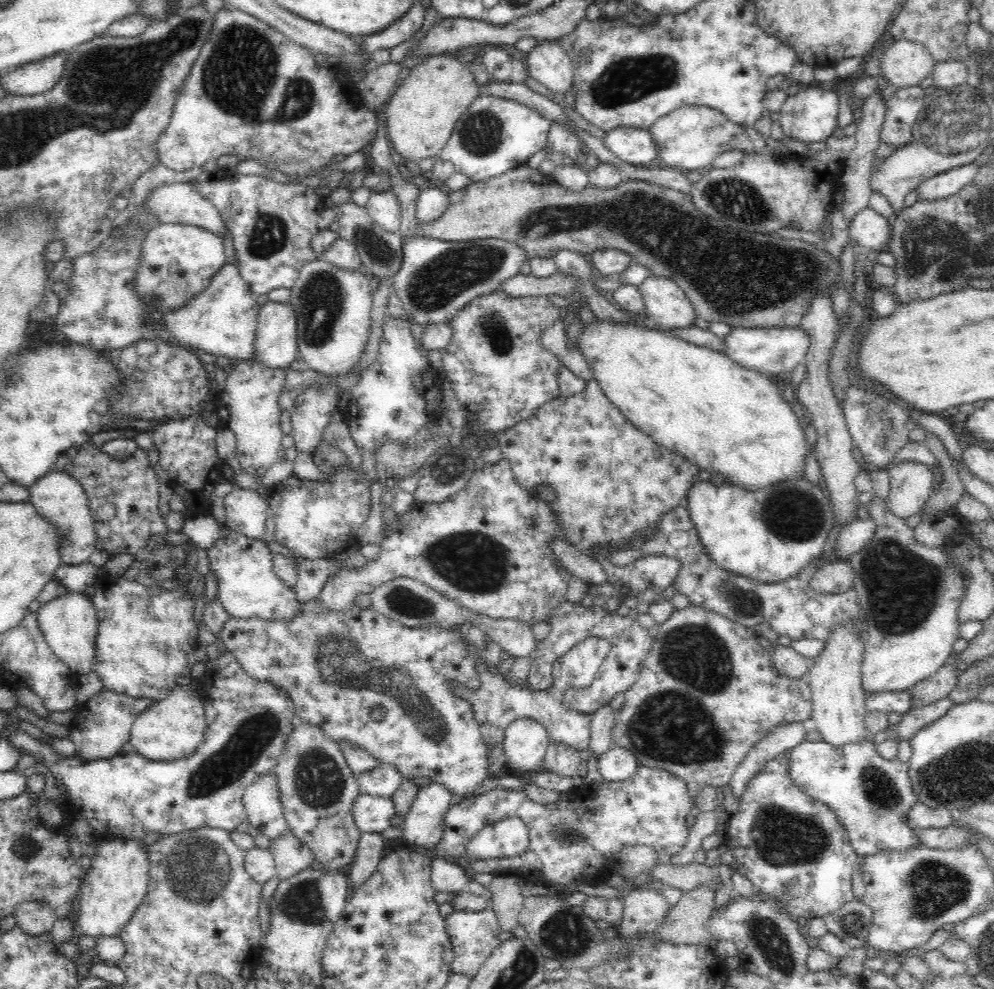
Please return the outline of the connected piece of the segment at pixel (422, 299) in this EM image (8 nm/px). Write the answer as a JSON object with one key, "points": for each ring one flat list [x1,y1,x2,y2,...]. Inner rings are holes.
{"points":[[430,237,405,240,400,270,392,277,393,292,399,297,409,318,418,324,446,324,465,304,482,294,489,295,512,276,529,258,524,249,500,238,450,242]]}

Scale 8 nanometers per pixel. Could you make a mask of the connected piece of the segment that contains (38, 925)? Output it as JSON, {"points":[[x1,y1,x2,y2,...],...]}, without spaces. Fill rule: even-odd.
{"points":[[26,901,18,904,14,911,17,925,31,934,38,936,42,933,50,933,57,914,44,902]]}

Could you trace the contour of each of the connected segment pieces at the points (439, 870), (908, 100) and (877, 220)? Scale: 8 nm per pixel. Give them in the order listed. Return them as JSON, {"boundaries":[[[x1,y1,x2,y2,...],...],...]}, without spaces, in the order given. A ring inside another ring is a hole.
{"boundaries":[[[433,858,430,864,430,881,438,892,449,894,466,890,468,884,464,870,445,858]],[[914,85,899,88,886,102,885,122,882,125,881,141,894,149,906,146,912,140,912,126,918,122,927,90]],[[868,206,847,221,847,233,856,247,870,250,875,255,889,241,891,224,886,217]]]}

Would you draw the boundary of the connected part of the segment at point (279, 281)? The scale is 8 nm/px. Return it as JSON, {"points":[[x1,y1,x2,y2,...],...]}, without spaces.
{"points":[[223,169,204,171,191,184,202,198,218,209,232,236,234,262,252,294,266,294,274,288,291,289,300,268,321,257,310,247,316,233,315,216,323,210,314,189,302,183,282,184,262,175,238,175]]}

